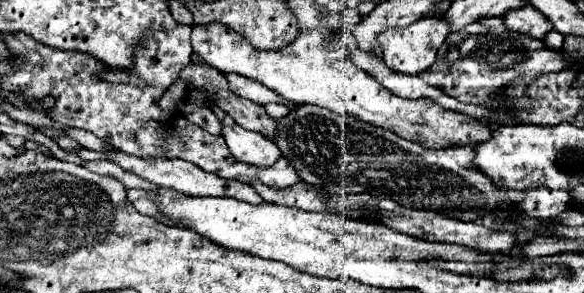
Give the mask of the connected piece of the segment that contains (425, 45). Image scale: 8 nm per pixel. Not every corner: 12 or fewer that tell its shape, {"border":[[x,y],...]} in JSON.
{"border":[[439,17],[377,35],[389,69],[433,65],[449,25]]}

